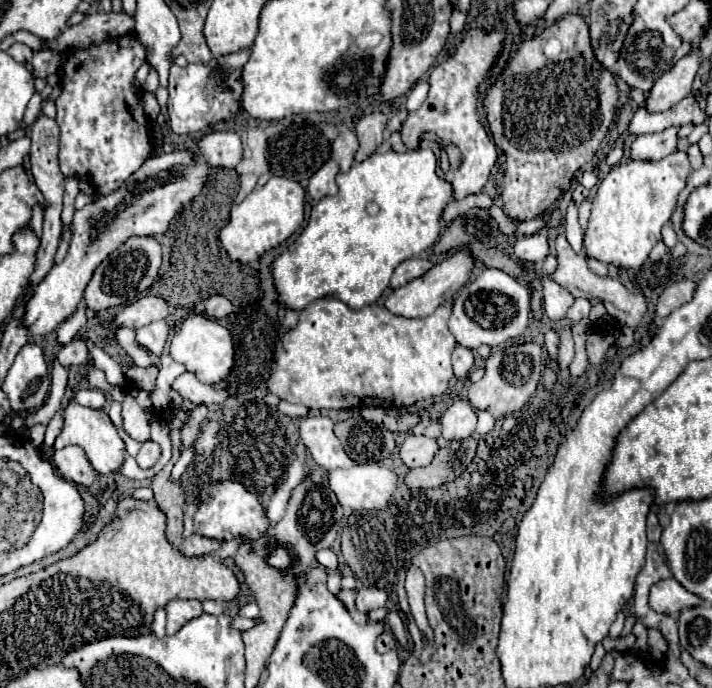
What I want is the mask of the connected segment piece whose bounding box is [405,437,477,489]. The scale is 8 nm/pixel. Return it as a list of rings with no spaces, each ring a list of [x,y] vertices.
[[[471,437],[465,441],[447,443],[443,449],[435,453],[433,461],[427,467],[409,469],[409,473],[405,475],[405,485],[411,489],[417,487],[427,489],[455,481],[475,457],[475,449],[477,449],[477,441]]]

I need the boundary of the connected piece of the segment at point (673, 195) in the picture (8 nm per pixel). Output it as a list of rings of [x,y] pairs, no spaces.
[[[675,151],[661,161],[643,163],[627,161],[615,165],[599,183],[593,207],[583,235],[583,251],[587,257],[621,269],[639,269],[655,243],[661,241],[661,227],[669,223],[679,191],[689,175],[689,159],[685,151]]]

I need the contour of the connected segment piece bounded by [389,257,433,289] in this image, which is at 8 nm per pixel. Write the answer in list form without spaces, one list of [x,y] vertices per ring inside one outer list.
[[[419,257],[405,259],[405,261],[395,269],[389,287],[391,287],[391,289],[397,289],[397,287],[407,285],[407,283],[413,281],[415,277],[421,277],[427,269],[431,269],[431,265],[433,265],[433,263],[431,263],[429,259],[419,259]]]

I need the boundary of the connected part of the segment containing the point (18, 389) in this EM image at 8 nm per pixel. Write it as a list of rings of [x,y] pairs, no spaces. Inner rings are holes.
[[[35,343],[23,345],[5,377],[5,395],[11,401],[11,411],[25,413],[41,407],[49,385],[51,375],[43,349]]]

